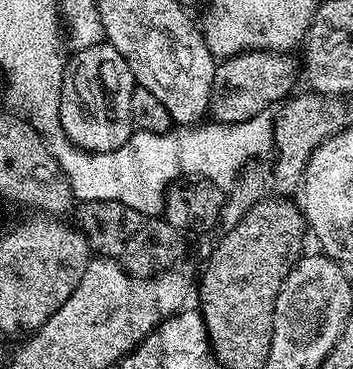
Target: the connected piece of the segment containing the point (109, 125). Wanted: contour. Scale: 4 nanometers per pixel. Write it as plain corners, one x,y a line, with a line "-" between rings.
107,41
77,50
67,60
62,81
60,120
73,147
93,153
110,153
126,145
134,130
130,117
130,93
134,80
130,65

